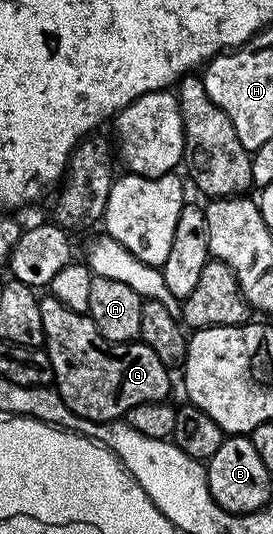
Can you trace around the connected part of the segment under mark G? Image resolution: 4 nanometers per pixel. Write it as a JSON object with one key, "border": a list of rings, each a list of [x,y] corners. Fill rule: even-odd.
{"border":[[[47,293],[40,298],[41,325],[45,325],[43,347],[53,361],[54,390],[73,412],[94,419],[122,419],[142,403],[162,403],[171,391],[172,372],[142,341],[110,343],[97,333],[91,316],[69,309]]]}

